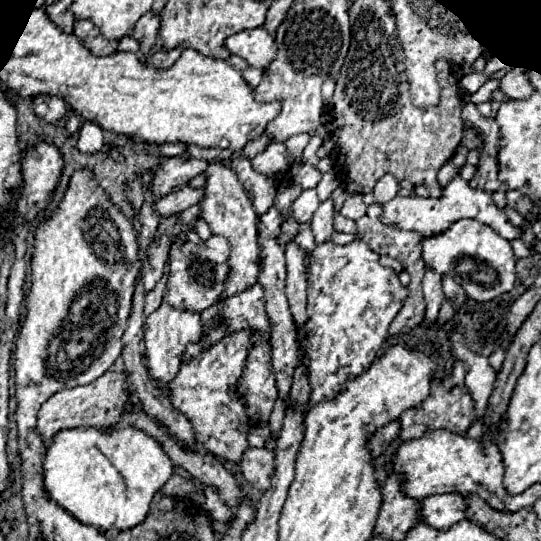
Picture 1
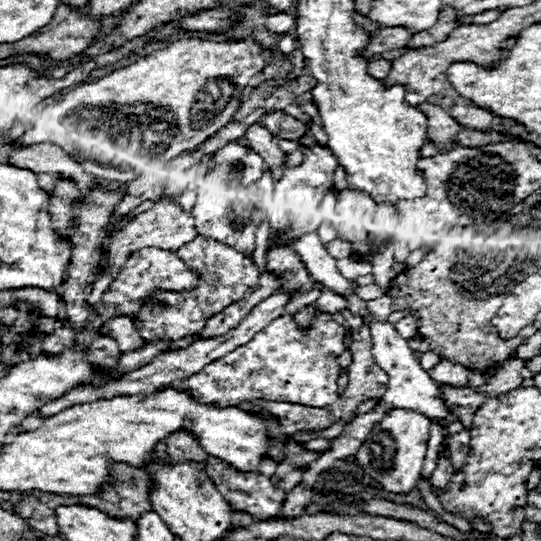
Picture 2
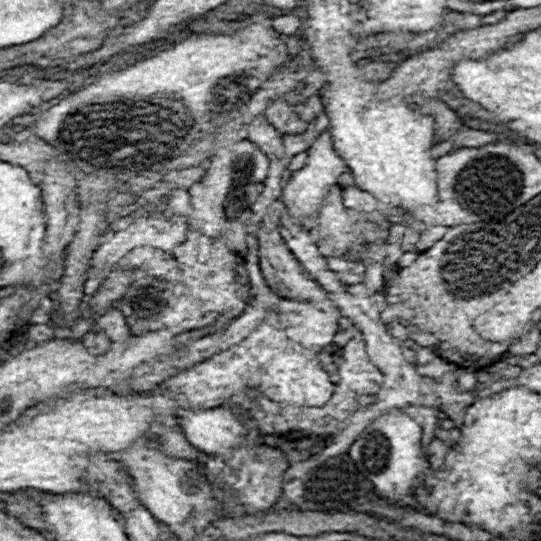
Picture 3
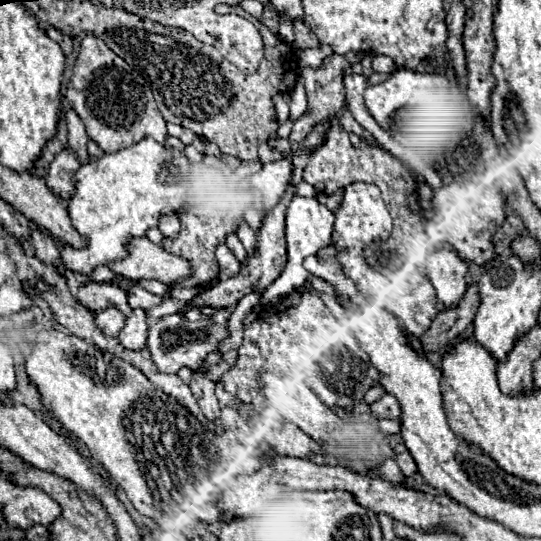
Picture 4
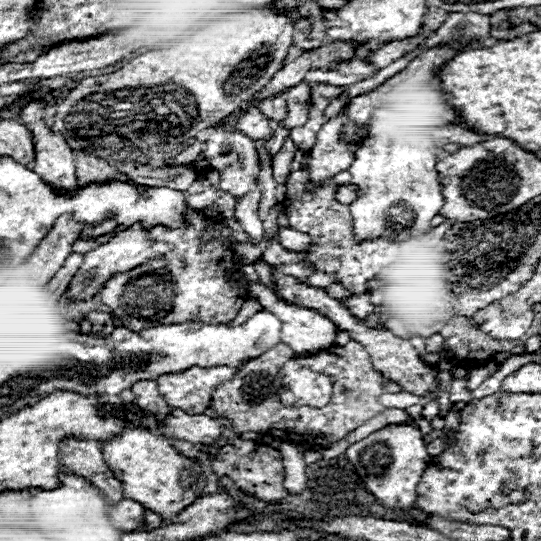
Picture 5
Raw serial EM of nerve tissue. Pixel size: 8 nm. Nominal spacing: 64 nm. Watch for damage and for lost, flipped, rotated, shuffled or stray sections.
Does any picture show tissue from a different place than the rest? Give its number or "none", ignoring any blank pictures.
none

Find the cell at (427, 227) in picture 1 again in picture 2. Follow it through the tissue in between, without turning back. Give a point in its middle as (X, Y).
(409, 387)

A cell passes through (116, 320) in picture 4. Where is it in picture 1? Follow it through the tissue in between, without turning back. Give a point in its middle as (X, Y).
(180, 170)

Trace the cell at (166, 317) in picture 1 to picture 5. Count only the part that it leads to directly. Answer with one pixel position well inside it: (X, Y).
(133, 247)

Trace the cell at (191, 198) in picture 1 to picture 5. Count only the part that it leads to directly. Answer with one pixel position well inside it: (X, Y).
(255, 124)

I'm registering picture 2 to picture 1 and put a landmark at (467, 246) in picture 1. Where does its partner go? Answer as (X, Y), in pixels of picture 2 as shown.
(400, 428)

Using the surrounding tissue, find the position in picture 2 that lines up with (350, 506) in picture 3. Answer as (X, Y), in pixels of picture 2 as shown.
(357, 508)

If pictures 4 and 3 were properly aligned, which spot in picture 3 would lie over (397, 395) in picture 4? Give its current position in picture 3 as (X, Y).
(108, 344)

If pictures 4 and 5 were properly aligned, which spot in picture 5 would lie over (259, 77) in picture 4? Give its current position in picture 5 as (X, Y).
(463, 327)

